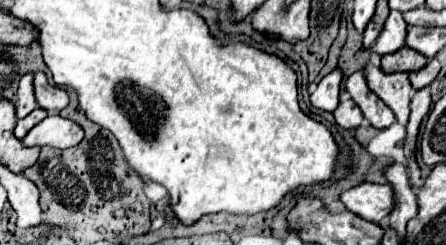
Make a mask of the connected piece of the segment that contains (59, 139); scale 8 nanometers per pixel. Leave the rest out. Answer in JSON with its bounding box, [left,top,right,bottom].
[23,113,83,149]

